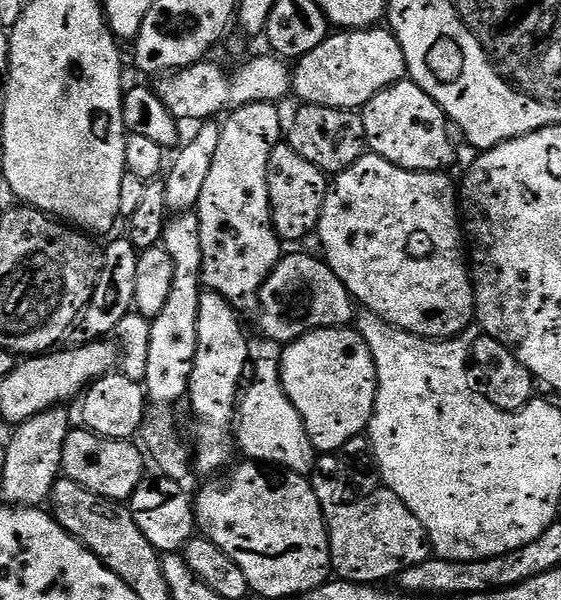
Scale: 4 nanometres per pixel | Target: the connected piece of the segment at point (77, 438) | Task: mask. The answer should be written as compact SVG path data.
M84 428L70 429L63 444L61 468L64 477L75 480L75 484L103 496L108 502L128 503L135 488L139 488L142 478L147 474L146 455L133 444L132 441L119 438L101 438Z

